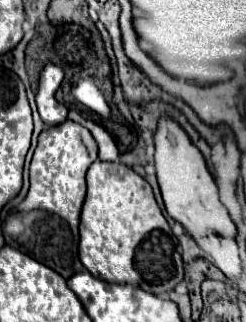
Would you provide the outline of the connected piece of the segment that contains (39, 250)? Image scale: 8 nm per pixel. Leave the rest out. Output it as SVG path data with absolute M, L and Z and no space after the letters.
M66 119L56 127L46 127L38 137L38 147L30 163L30 191L18 205L24 233L16 247L40 263L46 263L64 279L84 271L78 261L78 221L86 197L86 171L98 159L98 147L92 133Z

